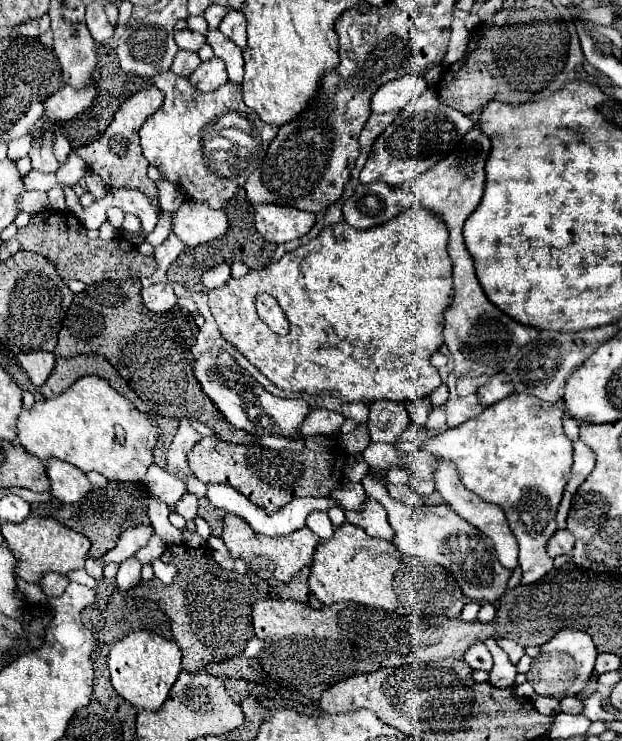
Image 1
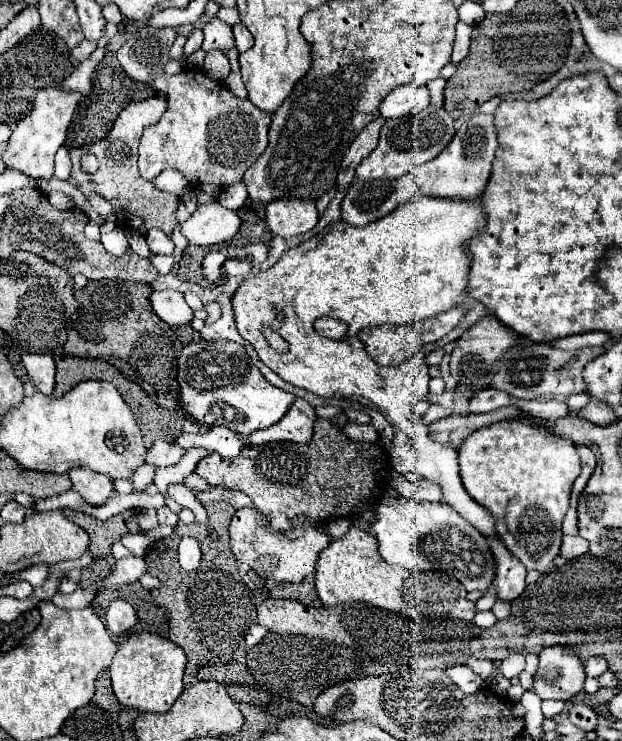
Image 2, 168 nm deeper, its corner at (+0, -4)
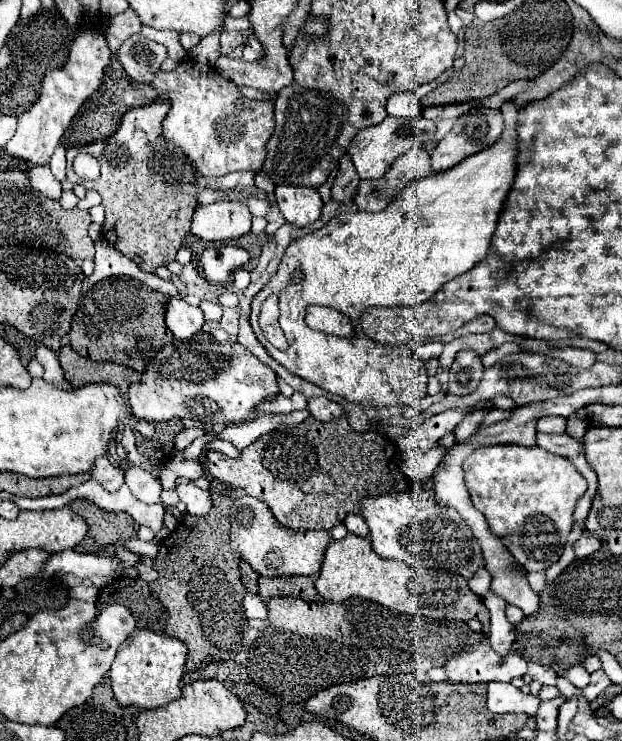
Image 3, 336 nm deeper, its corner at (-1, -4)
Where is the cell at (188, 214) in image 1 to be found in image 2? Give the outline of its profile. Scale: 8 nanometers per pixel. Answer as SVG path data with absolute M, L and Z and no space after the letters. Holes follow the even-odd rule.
M219 202L199 204L187 222L181 224L183 236L197 246L225 242L237 234L241 218L237 212L223 208Z

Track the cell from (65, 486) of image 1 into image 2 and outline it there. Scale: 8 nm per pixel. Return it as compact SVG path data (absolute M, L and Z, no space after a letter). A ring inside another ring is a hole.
M71 468L67 472L71 478L73 490L79 492L91 506L101 506L113 492L113 484L109 476L103 476L99 472L93 472L89 468Z

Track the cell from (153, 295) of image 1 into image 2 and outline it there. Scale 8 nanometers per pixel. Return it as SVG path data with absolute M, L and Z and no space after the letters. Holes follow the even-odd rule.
M161 290L161 292L153 292L149 296L149 302L155 310L155 314L169 322L171 326L181 326L191 322L193 318L193 310L187 306L185 298L181 292L177 290Z

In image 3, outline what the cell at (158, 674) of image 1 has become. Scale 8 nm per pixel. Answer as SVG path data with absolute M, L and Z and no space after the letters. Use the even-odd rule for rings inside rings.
M136 630L118 648L118 654L108 672L112 680L112 690L122 706L134 704L140 708L158 708L180 698L180 680L186 662L186 646L166 634L156 634L152 630Z

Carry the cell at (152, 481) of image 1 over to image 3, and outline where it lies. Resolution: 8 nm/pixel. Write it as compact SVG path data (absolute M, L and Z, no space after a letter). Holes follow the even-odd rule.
M194 482L180 484L180 486L176 486L176 490L178 490L180 500L188 506L188 514L204 516L204 514L210 512L210 508L212 508L212 498L210 498L210 492L208 492L208 490L198 488Z

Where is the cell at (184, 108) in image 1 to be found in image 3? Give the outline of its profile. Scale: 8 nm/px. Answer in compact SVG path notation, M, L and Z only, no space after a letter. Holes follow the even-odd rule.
M192 60L180 62L172 72L158 72L152 80L152 86L170 98L170 112L164 120L164 136L180 146L186 156L192 160L194 168L202 176L224 176L236 170L258 172L266 160L266 144L274 132L274 102L248 100L240 94L238 86L224 80L212 66L198 64Z

